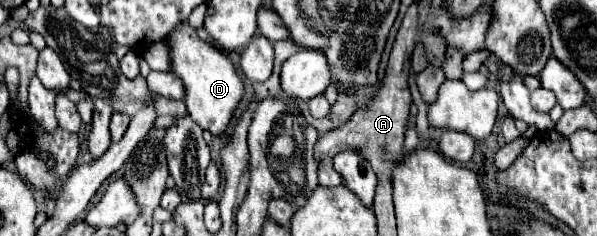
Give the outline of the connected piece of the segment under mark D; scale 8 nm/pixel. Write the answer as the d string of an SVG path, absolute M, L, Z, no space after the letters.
M187 22L171 30L167 38L171 50L171 72L177 74L185 84L185 102L189 116L213 136L225 134L229 120L243 98L243 80L235 72L235 66L231 64L229 56L201 42L197 32Z

